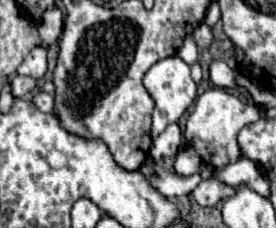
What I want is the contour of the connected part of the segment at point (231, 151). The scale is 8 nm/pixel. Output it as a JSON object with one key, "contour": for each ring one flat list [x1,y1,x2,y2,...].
{"contour":[[208,89,198,97,194,111,190,113,190,117,186,121,184,137,196,149,196,153,202,157,206,167,212,173,216,173,216,171,224,169,226,165,236,163,242,157,242,151,236,141,238,131,246,123,254,123,254,119,258,119,258,117,260,117,260,109,254,103,250,105,246,101,240,101,236,95,232,95,224,89]]}

